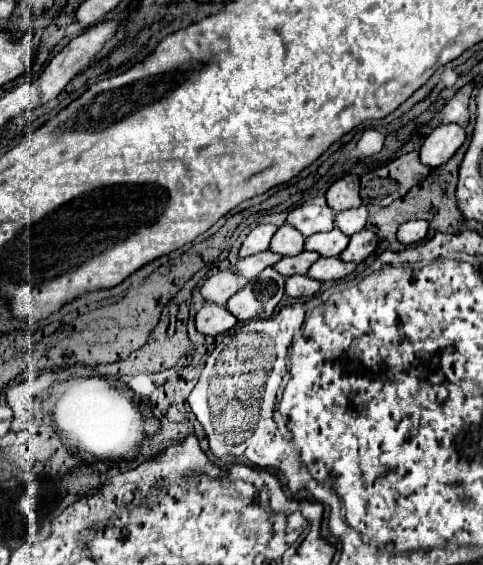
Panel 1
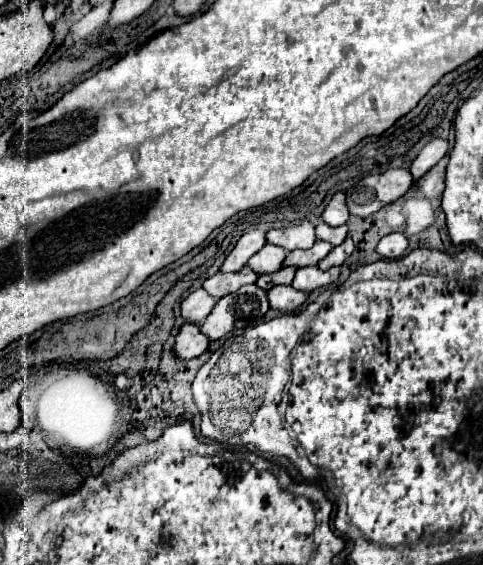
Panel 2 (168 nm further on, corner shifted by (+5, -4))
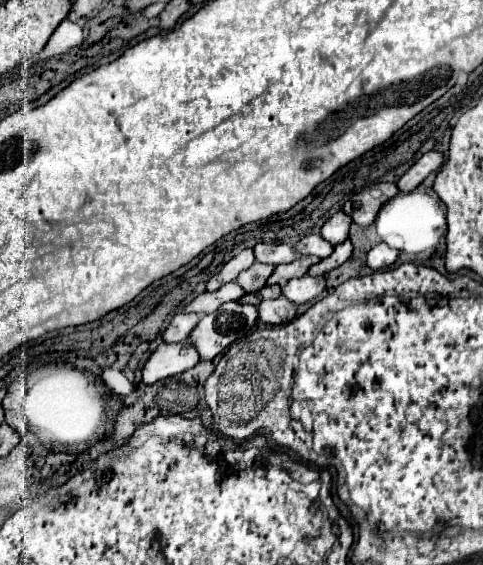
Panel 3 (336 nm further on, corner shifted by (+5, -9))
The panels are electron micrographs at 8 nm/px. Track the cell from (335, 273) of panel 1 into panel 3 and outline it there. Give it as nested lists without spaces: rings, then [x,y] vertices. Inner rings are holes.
[[[304,275],[304,277],[298,277],[298,279],[290,279],[284,287],[282,287],[282,295],[300,305],[300,303],[306,303],[306,301],[312,301],[314,297],[318,297],[326,287],[326,279],[324,277],[310,277],[310,275]]]

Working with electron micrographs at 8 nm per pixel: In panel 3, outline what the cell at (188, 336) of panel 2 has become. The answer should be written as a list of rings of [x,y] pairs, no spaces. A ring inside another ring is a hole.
[[[188,341],[174,345],[164,345],[164,343],[158,345],[142,367],[142,383],[148,385],[192,369],[200,361],[198,353],[194,351],[196,349],[188,345]]]

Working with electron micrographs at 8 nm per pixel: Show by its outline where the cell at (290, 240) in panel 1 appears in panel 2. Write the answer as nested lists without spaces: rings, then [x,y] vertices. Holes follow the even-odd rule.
[[[266,244],[258,254],[254,254],[248,260],[248,266],[252,270],[256,270],[258,274],[266,274],[266,272],[276,272],[282,268],[282,262],[286,258],[286,250],[278,248],[276,244]]]

